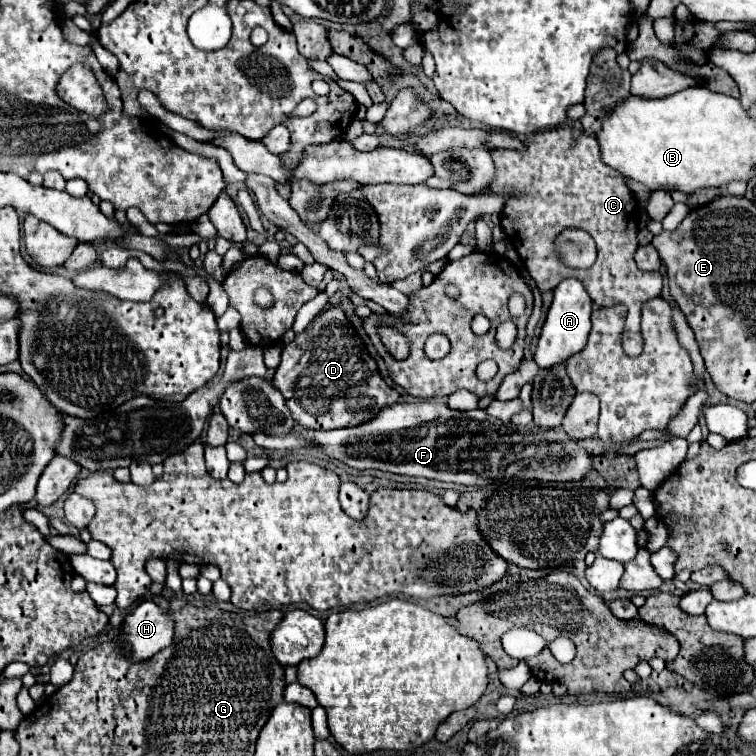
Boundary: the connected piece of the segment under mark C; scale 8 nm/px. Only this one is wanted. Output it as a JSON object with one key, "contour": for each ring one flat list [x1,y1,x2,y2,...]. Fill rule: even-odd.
{"contour":[[556,127,552,131,538,131,538,135,524,139,524,145,526,145,524,151,512,151,512,149,492,151,496,175,490,181,492,183,490,189,498,193,506,191,506,195,510,195,510,199,506,199,506,207,502,209,504,233,514,243,526,269,530,261,530,277,536,281,542,293,556,289,562,279,574,277,586,287,588,295,598,307,612,307,616,303,624,303,628,307,626,329,624,329,624,351,632,357,640,355,642,353,640,309,648,299,654,299,660,295,662,275,658,271,650,271,650,273,640,271,634,263,634,251,638,249,636,235,638,235,638,219,640,219,638,199,634,197,626,179,618,171,602,163,598,141,594,135,582,133,574,137,572,127],[569,227,584,229,594,239,598,249,598,259,590,269,568,269,568,265,564,265,564,261,556,253,554,240,561,231]]}

